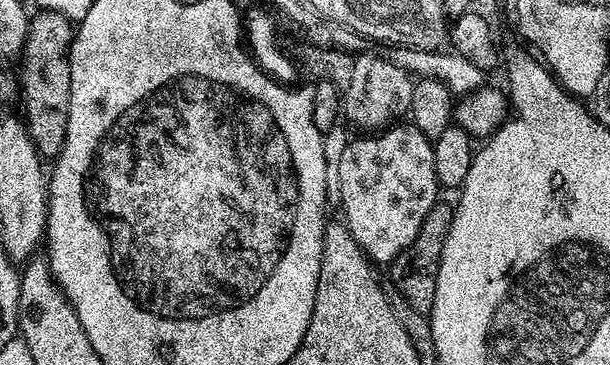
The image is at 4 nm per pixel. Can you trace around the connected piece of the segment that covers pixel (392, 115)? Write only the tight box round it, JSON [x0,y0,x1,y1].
[342,54,413,134]

